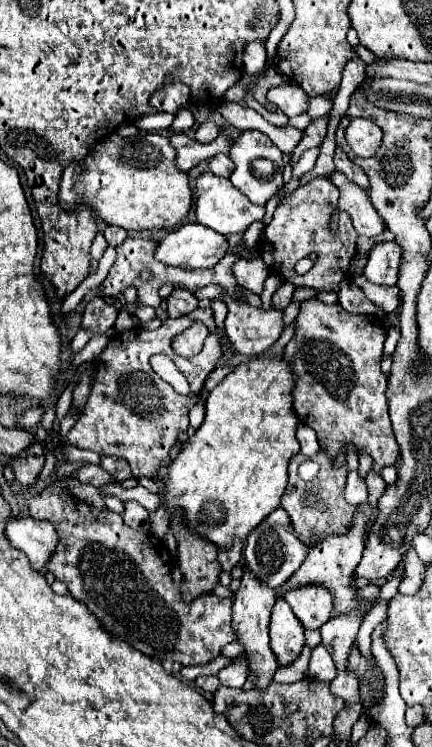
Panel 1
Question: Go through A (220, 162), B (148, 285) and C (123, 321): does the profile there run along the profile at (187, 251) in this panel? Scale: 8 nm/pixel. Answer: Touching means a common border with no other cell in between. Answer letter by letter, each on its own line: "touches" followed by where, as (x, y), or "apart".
A: apart
B: touches (184, 268)
C: apart

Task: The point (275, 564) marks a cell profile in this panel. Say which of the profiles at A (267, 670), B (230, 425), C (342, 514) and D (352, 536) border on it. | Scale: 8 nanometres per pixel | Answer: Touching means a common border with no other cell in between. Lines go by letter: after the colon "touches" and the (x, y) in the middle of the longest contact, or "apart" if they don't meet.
A: touches (257, 577)
B: touches (261, 522)
C: touches (297, 530)
D: touches (300, 565)

